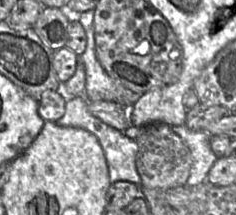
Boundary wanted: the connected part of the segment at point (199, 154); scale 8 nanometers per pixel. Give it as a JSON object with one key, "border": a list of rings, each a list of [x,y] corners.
{"border":[[[185,124],[171,127],[185,141],[191,152],[192,165],[186,186],[202,184],[207,180],[210,169],[218,159],[210,145],[212,135],[206,131],[190,130]]]}

